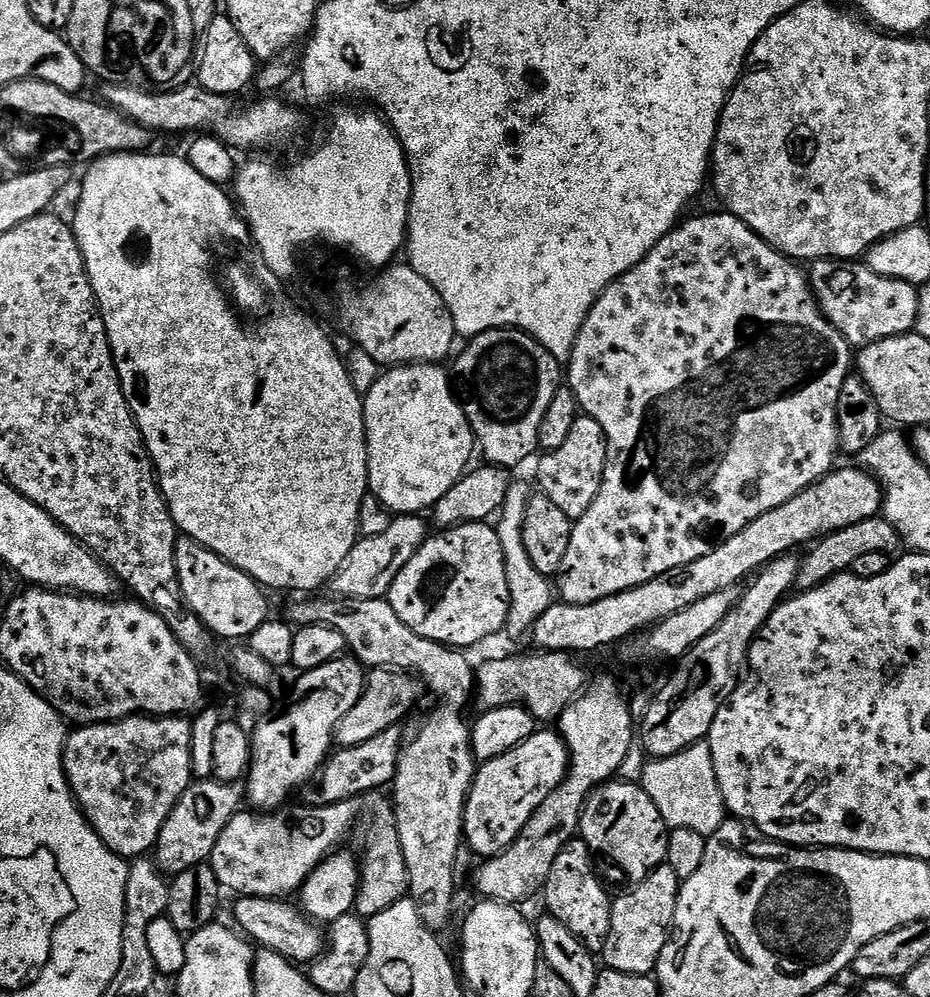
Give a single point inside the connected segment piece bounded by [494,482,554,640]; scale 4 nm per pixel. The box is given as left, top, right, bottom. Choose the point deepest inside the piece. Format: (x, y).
(530, 595)

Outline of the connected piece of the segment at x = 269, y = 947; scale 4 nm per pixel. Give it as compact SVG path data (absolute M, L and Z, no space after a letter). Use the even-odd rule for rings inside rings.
M242 896L235 902L237 904L232 908L235 927L253 945L274 954L282 954L282 958L291 960L297 966L311 965L325 951L326 936L321 925L309 920L295 903L284 898L271 900L261 896Z

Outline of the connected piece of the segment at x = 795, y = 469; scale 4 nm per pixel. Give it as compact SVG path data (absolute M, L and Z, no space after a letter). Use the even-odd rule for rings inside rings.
M727 210L719 211L714 213L713 216L696 216L693 220L685 219L683 222L677 223L676 227L667 236L664 236L648 251L642 263L636 265L636 267L629 270L626 274L622 274L601 294L598 302L594 302L594 306L590 310L590 314L578 334L578 338L574 342L574 350L566 364L566 384L567 387L571 388L574 395L576 395L576 403L579 411L585 416L594 418L594 422L598 422L598 426L602 426L602 430L608 439L608 449L606 450L604 481L598 490L598 498L594 498L590 510L586 510L586 514L582 514L582 518L573 523L572 533L570 534L570 546L566 546L566 558L562 558L562 566L558 573L558 581L560 580L560 588L558 584L558 596L565 604L598 602L602 598L610 598L610 594L622 594L622 590L637 588L654 578L666 576L675 573L677 570L687 568L689 564L694 563L698 558L710 554L710 550L714 546L712 535L715 532L720 532L718 534L720 540L734 538L734 534L738 534L743 528L750 526L750 522L754 522L754 518L758 518L762 514L774 510L774 506L782 506L782 502L790 502L790 498L794 498L794 494L806 490L811 484L818 482L823 476L828 475L829 472L833 471L834 465L837 463L837 461L835 462L836 452L839 453L841 447L840 431L838 430L836 415L838 414L838 402L842 394L842 386L854 368L854 349L851 344L846 342L843 334L822 314L819 304L816 303L816 295L812 293L812 285L806 275L805 269L797 261L783 256L777 248L772 248L768 245L753 228L746 226L746 222L742 222Z

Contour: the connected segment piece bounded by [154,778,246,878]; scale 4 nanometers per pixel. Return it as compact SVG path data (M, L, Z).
M218 779L196 780L192 785L181 791L174 810L166 818L162 830L156 839L154 849L154 863L165 877L171 878L182 874L182 870L190 870L194 866L211 861L212 851L222 838L224 832L229 831L236 811L246 800L246 792L239 783L224 784Z

